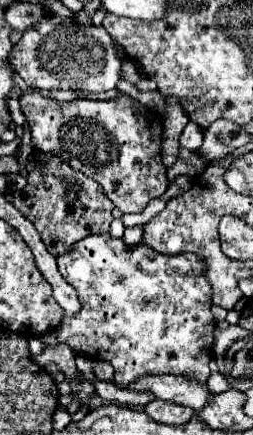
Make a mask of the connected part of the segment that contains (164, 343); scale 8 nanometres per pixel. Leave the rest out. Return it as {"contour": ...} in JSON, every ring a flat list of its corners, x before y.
{"contour":[[95,234,75,242,69,252,57,258,57,266,61,276,77,290,83,304,75,316,61,320,55,330,59,342,93,360,109,362,115,368,113,382,117,386,125,386,143,374,175,374,207,384,211,374,209,362,213,358,215,318,211,314,211,284,199,256,163,256,145,244,127,248,123,240,115,240,109,234]]}

